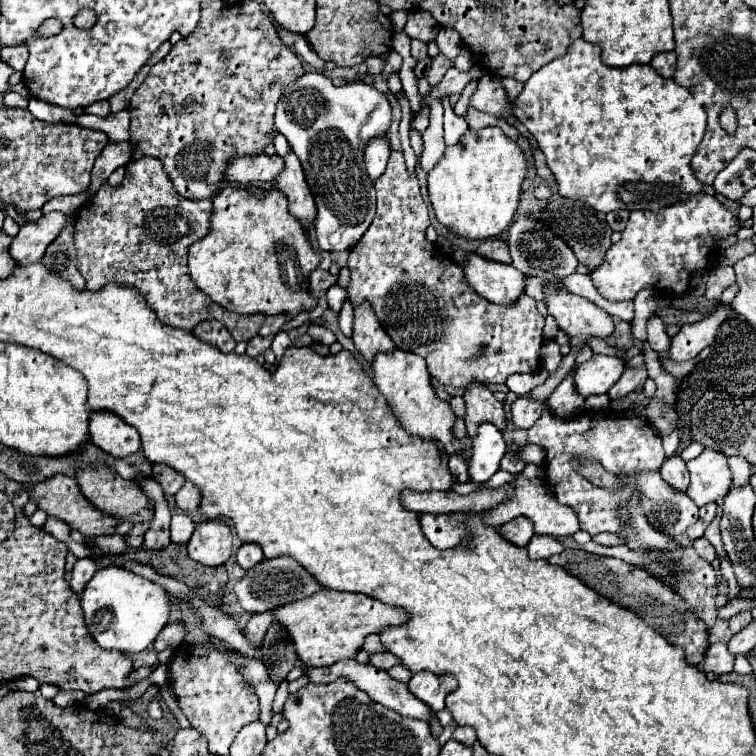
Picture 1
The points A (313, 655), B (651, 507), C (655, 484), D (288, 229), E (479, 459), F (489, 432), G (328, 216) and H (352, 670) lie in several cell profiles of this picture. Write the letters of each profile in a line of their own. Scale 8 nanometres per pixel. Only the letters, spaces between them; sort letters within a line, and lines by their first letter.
A
B C
D
E F
G
H

